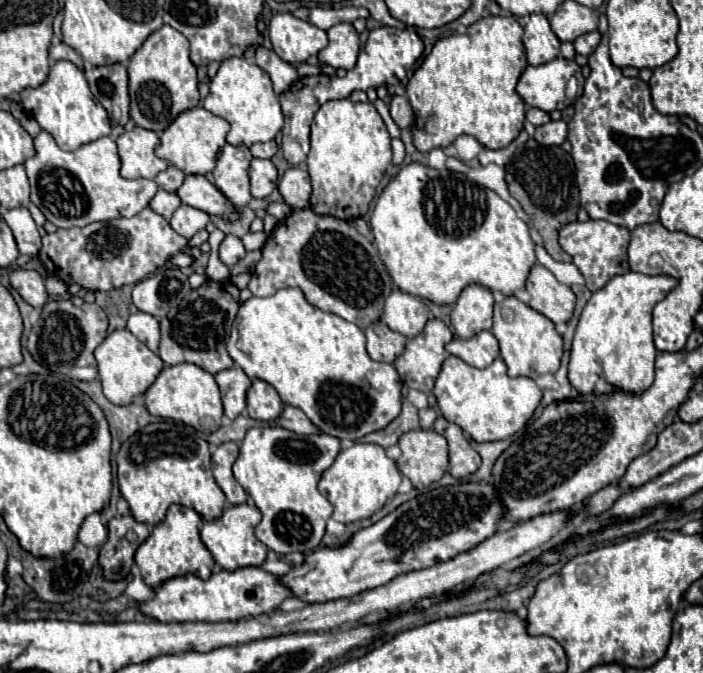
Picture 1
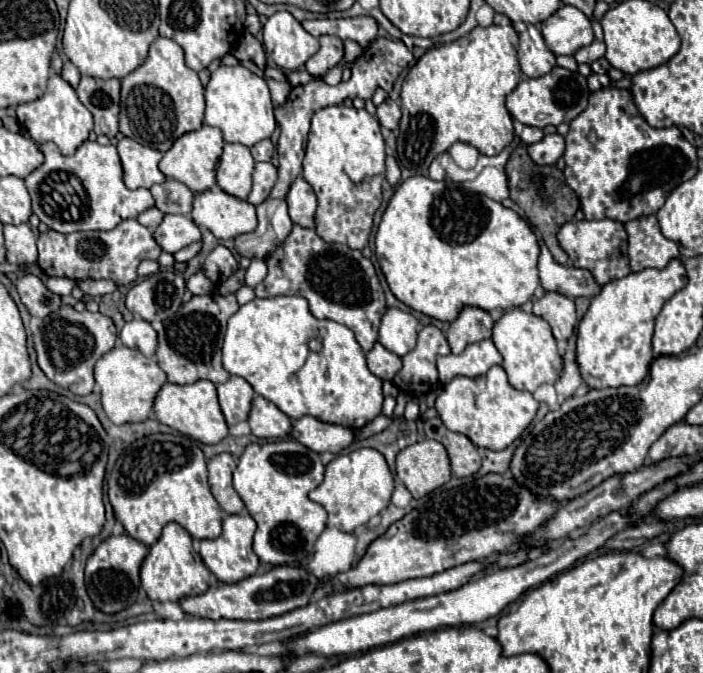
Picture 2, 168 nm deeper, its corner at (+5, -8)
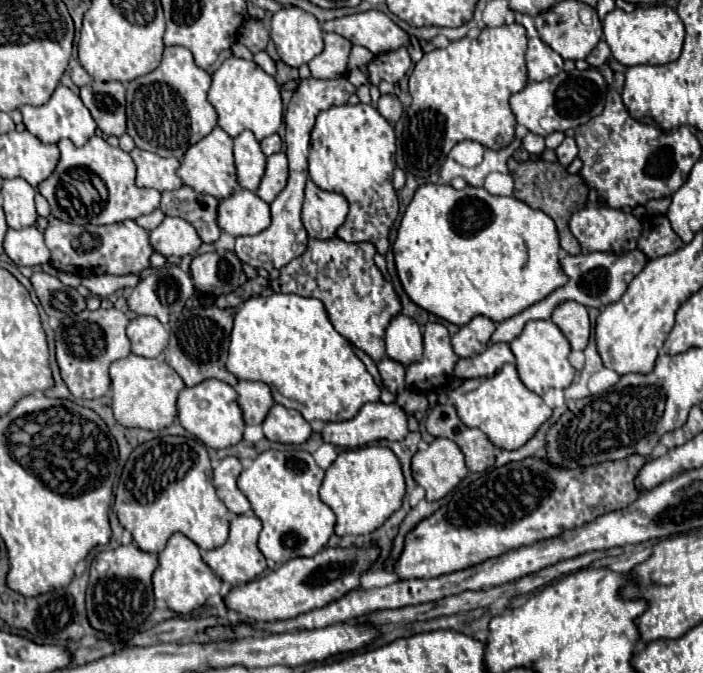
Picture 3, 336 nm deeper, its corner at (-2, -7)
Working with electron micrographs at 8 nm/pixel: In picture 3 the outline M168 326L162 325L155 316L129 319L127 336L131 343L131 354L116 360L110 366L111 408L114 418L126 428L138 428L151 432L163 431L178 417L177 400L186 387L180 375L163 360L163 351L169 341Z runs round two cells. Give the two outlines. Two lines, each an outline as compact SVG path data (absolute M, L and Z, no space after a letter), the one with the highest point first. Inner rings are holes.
M141 316L129 319L127 336L131 353L143 358L158 358L163 355L169 341L168 326L162 325L155 316Z
M131 353L116 360L109 369L111 379L111 408L114 418L126 428L138 428L151 432L163 431L178 417L177 400L186 387L180 375L170 368L163 357L143 358Z

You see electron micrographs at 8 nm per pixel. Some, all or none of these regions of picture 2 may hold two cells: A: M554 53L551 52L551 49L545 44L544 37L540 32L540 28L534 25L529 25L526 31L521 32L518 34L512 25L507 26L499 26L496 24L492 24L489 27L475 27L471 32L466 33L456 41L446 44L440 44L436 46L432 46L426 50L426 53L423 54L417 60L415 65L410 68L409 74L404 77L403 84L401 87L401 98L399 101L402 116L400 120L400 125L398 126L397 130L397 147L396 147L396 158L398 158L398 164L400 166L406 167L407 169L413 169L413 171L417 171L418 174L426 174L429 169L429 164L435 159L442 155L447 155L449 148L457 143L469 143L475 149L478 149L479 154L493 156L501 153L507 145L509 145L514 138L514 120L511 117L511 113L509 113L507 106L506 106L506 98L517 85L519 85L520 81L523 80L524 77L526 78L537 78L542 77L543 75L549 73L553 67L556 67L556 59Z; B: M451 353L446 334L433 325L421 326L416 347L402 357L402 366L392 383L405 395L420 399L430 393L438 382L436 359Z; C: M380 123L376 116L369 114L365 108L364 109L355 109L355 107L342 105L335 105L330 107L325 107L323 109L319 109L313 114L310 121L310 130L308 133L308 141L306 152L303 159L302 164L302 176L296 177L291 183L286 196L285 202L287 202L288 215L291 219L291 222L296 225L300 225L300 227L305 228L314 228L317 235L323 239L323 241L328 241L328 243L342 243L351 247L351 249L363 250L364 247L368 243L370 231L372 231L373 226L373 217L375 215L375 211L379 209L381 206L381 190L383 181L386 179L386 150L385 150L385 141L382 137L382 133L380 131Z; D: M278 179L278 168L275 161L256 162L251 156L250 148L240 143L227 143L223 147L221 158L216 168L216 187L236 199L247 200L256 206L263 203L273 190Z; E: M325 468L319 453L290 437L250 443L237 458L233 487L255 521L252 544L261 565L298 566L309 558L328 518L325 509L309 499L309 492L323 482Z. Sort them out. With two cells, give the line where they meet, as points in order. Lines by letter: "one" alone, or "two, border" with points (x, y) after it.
A: two, border (518, 34), (517, 60), (519, 68), (525, 76)
B: one
C: two, border (301, 176), (311, 187), (316, 198), (314, 228)
D: two, border (256, 162), (253, 165), (251, 188), (246, 199)
E: one

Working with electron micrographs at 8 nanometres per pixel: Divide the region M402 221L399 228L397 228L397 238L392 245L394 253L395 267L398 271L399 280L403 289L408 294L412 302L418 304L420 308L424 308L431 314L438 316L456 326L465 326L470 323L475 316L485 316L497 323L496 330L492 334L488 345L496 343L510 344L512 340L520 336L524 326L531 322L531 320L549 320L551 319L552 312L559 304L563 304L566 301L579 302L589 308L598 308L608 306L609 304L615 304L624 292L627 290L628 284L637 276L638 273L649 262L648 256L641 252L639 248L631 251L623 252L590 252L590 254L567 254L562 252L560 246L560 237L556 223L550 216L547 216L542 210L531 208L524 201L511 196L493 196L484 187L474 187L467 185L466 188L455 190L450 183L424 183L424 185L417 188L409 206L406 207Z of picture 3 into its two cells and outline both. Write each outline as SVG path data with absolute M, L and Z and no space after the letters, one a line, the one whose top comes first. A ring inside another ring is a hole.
M424 183L405 211L392 245L402 287L420 308L456 326L465 326L475 316L504 322L568 282L559 260L562 249L556 223L513 195L493 196L484 187L470 185L455 190L450 183Z
M639 248L631 251L623 252L590 252L590 254L567 254L562 252L559 257L561 268L564 269L566 275L568 275L568 282L566 285L557 288L554 292L551 292L549 296L546 296L544 300L536 302L533 306L526 308L520 314L504 320L504 322L497 323L496 330L492 334L488 345L496 343L510 344L512 340L520 336L524 326L531 322L531 320L549 320L551 319L552 312L559 304L563 304L566 301L579 302L589 308L598 308L608 306L609 304L615 304L624 292L627 290L628 284L637 276L638 273L649 262L648 256L641 252Z

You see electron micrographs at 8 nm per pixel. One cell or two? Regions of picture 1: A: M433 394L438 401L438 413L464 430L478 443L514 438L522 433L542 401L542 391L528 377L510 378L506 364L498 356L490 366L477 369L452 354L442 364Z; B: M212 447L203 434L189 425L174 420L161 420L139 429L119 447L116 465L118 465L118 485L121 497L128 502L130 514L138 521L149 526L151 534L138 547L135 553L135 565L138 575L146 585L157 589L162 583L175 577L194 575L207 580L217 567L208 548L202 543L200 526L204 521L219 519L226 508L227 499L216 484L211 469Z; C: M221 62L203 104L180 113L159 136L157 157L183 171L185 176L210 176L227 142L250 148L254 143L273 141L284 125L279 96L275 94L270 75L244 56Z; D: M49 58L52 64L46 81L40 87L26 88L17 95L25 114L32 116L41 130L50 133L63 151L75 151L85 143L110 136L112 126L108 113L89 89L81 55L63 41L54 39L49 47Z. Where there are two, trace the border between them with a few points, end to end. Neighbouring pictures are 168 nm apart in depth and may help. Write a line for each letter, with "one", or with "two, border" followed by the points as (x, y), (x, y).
A: one
B: two, border (203, 521), (193, 508), (174, 503), (165, 512), (164, 518), (159, 523), (150, 527)
C: two, border (202, 105), (207, 110), (221, 116), (228, 123), (227, 141)
D: two, border (52, 62), (63, 59), (69, 60), (82, 70)

